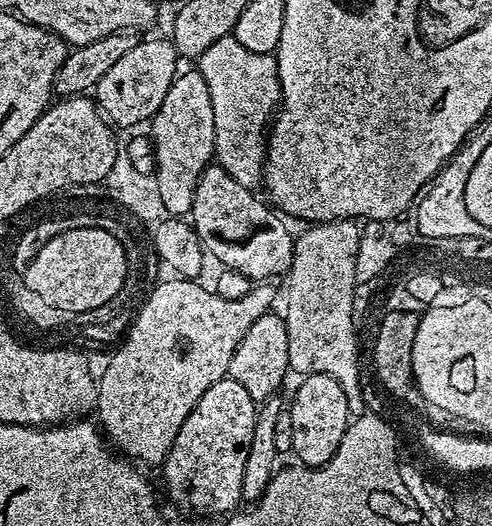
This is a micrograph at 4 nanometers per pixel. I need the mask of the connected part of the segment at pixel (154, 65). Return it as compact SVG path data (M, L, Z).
M170 38L136 42L135 47L129 49L129 53L125 53L125 57L121 57L121 61L117 61L117 65L113 65L113 69L109 69L109 73L101 77L93 89L102 118L115 129L135 127L138 123L150 121L157 109L161 109L161 101L165 101L165 93L177 74L175 62L175 45Z

